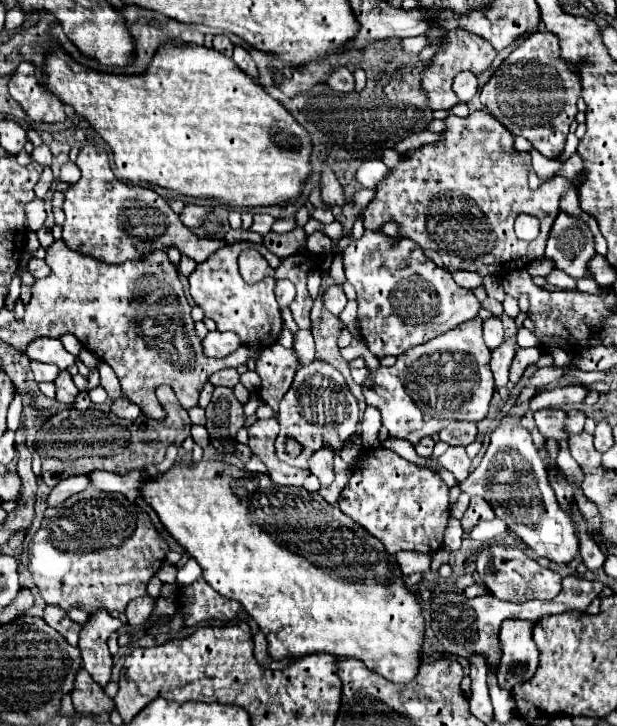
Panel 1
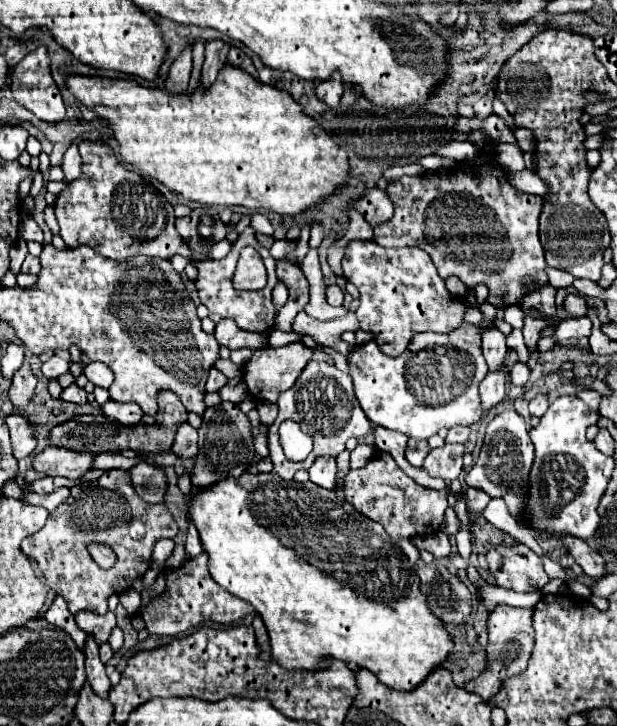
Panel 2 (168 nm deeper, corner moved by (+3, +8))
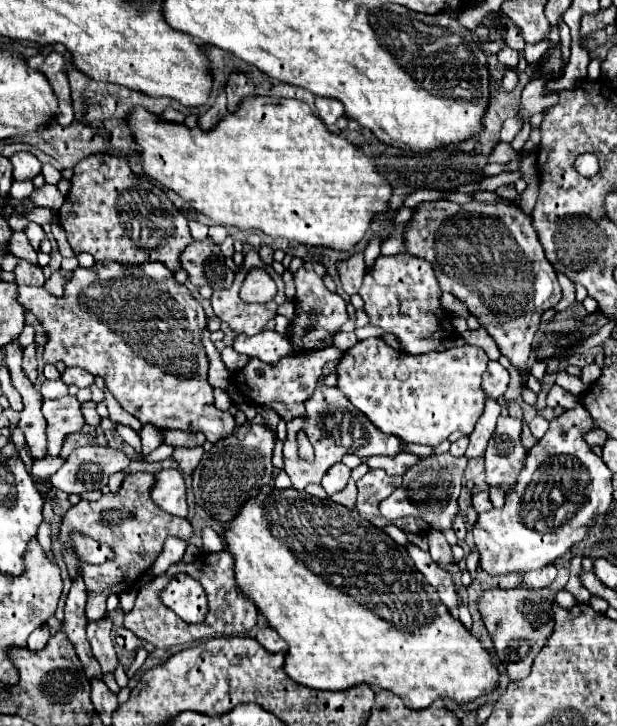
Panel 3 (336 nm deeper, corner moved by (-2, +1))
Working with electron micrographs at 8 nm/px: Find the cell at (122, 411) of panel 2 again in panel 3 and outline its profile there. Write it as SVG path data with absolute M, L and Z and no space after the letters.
M143 425L143 429L141 429L141 453L149 455L161 443L163 443L163 433L159 429L155 429L153 425Z

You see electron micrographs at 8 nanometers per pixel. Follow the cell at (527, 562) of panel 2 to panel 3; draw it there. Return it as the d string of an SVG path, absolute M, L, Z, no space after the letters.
M545 565L543 569L529 571L523 577L525 577L525 585L527 587L531 587L531 589L545 589L545 587L549 587L555 581L557 569L555 569L555 565Z

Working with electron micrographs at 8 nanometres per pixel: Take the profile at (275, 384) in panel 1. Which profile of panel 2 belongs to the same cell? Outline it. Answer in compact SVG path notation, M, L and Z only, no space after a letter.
M300 340L286 344L282 348L262 348L262 352L254 352L250 362L244 366L244 380L248 384L248 392L256 400L276 402L278 394L288 390L296 382L298 374L302 372L302 368L306 366L306 362L310 358L312 358L312 350L308 346L304 346Z

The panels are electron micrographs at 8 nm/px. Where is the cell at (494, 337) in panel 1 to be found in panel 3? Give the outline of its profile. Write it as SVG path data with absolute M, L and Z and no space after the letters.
M491 361L487 371L483 373L483 391L485 391L485 395L491 397L491 399L499 399L507 391L507 385L509 385L507 369L501 363Z

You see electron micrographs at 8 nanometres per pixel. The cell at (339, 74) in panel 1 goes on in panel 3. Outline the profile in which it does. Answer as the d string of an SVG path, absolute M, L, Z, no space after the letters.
M315 97L315 109L317 109L317 115L327 125L333 125L343 115L343 105L339 101L327 99L327 97Z

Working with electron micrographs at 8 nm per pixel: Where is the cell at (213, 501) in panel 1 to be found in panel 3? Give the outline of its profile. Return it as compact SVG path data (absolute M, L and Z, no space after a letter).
M275 489L269 495L261 493L261 499L253 497L249 499L237 513L237 517L231 521L231 527L225 531L225 541L227 541L227 551L235 559L235 581L243 595L247 595L257 609L269 619L269 625L287 641L287 657L285 657L285 673L311 689L321 689L321 691L345 691L351 687L357 687L361 683L371 685L373 689L387 689L399 695L409 709L425 709L429 707L435 699L453 699L459 705L471 703L477 697L485 693L493 693L499 685L499 669L493 663L493 657L489 649L471 633L463 627L459 619L455 619L447 607L441 603L437 591L423 579L423 575L415 569L411 563L405 547L397 545L385 531L377 529L371 525L367 519L363 519L355 509L347 509L339 503L333 503L329 499L319 501L313 497L307 497L301 491L295 489Z

